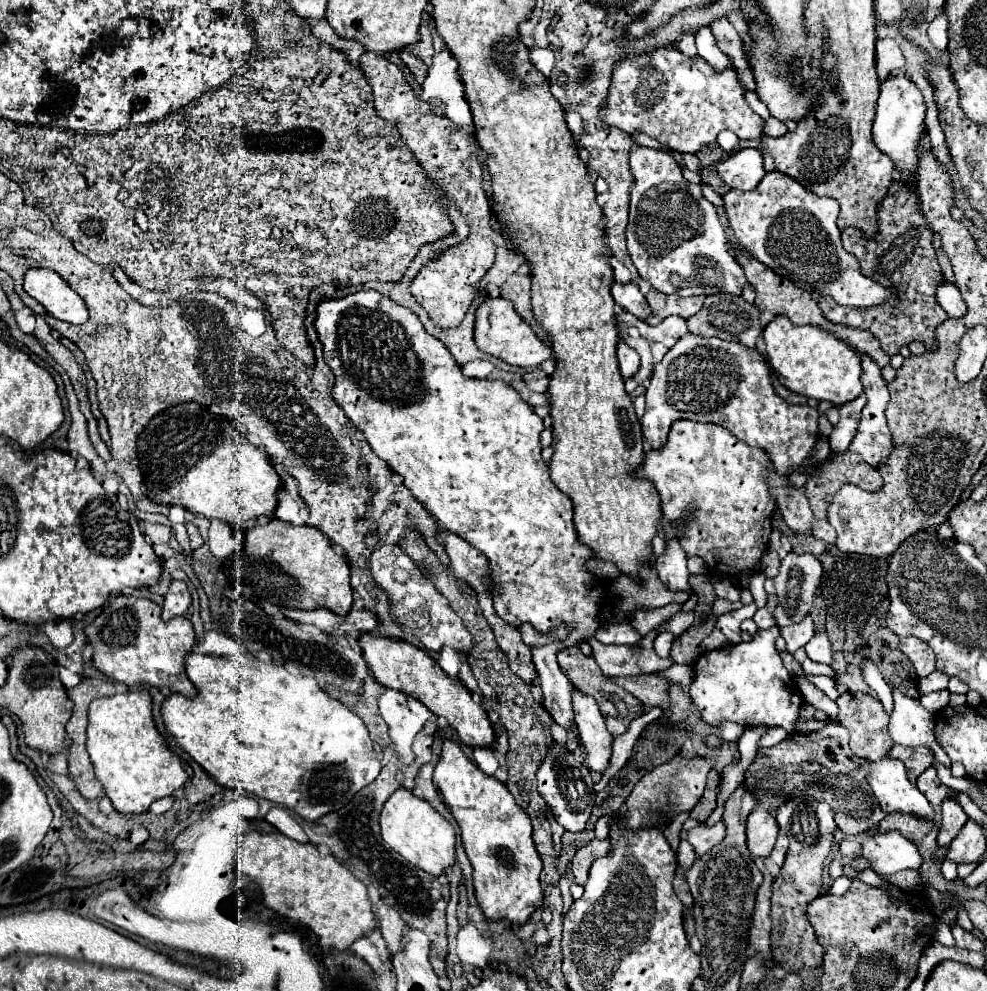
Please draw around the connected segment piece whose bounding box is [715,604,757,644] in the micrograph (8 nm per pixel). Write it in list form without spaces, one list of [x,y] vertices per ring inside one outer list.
[[[751,604],[751,606],[739,608],[739,610],[733,610],[733,612],[729,612],[729,614],[721,614],[721,616],[717,616],[715,628],[719,628],[719,630],[727,636],[727,640],[729,640],[731,644],[739,644],[739,642],[741,642],[741,638],[739,638],[739,634],[741,634],[739,624],[741,624],[743,620],[747,620],[747,618],[753,618],[755,610],[757,610],[757,606]]]

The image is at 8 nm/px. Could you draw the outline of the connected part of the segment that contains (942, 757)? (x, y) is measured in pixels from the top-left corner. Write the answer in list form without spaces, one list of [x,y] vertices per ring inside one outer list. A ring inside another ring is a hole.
[[[897,688],[893,690],[893,700],[895,708],[891,712],[891,722],[889,722],[889,734],[893,742],[901,746],[927,746],[933,750],[936,760],[950,767],[952,764],[950,758],[933,736],[935,716],[927,712],[919,704],[919,700],[905,696]]]

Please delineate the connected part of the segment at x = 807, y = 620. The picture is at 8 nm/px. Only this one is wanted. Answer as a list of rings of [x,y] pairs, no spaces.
[[[805,616],[799,624],[781,628],[781,634],[787,642],[787,652],[795,654],[799,648],[803,648],[815,636],[815,622],[811,616]]]

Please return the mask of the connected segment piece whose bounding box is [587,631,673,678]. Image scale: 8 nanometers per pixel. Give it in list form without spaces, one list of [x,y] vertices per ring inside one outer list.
[[[651,631],[643,640],[643,650],[633,652],[629,646],[605,646],[597,642],[595,638],[589,638],[587,642],[593,648],[593,658],[601,672],[607,678],[613,676],[637,676],[637,674],[651,674],[651,672],[663,672],[673,666],[673,658],[657,658],[653,652],[653,638],[658,635]]]

